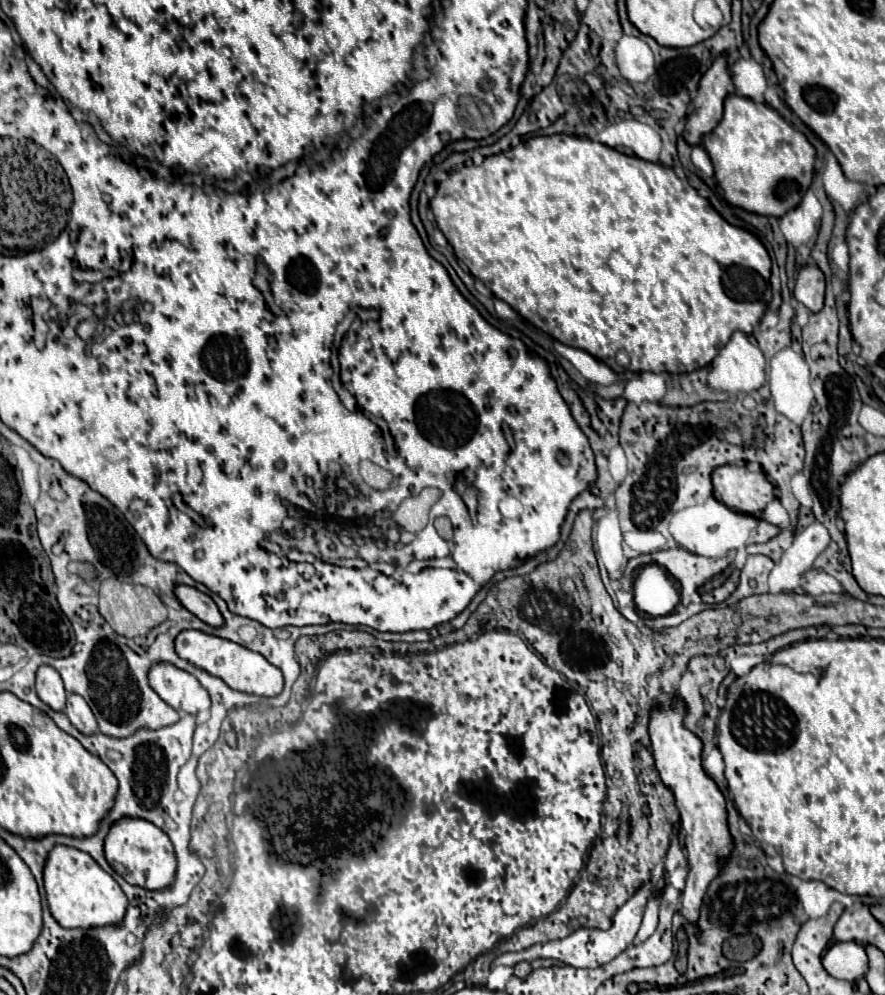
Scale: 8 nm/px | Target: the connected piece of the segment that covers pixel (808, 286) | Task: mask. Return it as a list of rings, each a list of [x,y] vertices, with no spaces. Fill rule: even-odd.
[[[815,264],[805,266],[797,276],[797,284],[795,284],[793,294],[799,304],[803,304],[811,314],[817,314],[823,308],[823,300],[825,300],[823,272]]]

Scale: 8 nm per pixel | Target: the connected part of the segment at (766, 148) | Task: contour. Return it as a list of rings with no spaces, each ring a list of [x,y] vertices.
[[[729,94],[725,98],[725,114],[717,128],[703,136],[703,148],[711,156],[715,178],[723,188],[725,200],[731,206],[753,214],[781,218],[783,214],[787,214],[787,210],[793,210],[801,202],[801,196],[807,192],[813,178],[815,148],[811,146],[811,142],[793,126],[789,126],[777,110],[769,108],[767,104],[751,102],[751,98],[739,98],[737,94]]]

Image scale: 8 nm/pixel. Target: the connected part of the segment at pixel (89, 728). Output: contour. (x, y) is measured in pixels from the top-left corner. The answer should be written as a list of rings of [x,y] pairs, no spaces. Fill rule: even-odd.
[[[67,694],[67,704],[65,704],[65,714],[69,720],[83,732],[83,734],[93,734],[97,730],[97,720],[87,706],[85,698],[79,694]]]

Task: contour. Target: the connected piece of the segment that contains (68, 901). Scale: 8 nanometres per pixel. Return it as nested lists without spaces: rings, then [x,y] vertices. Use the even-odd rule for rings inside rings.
[[[53,846],[43,866],[43,886],[53,918],[65,928],[93,928],[117,924],[127,910],[127,896],[119,884],[87,854],[71,846]]]

